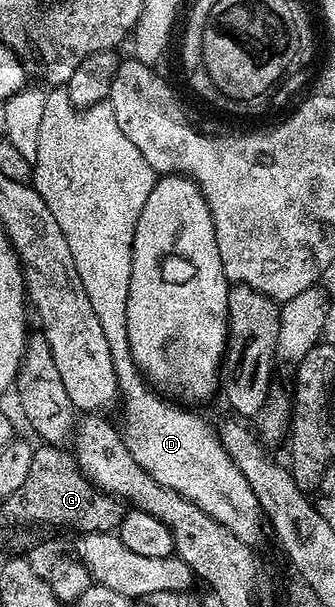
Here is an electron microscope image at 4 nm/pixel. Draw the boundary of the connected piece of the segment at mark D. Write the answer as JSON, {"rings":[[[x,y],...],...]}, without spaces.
{"rings":[[[53,89],[47,94],[43,121],[40,122],[38,157],[32,164],[31,185],[54,214],[59,229],[65,231],[67,245],[71,245],[71,257],[75,257],[75,269],[79,269],[83,289],[87,289],[87,297],[91,297],[91,309],[95,309],[95,317],[99,317],[99,326],[103,329],[107,350],[111,353],[111,365],[115,365],[119,399],[122,404],[125,402],[123,434],[125,442],[129,444],[129,452],[135,461],[139,461],[139,465],[143,465],[143,469],[147,469],[147,473],[151,473],[151,477],[155,477],[155,481],[159,481],[159,485],[175,489],[175,493],[199,505],[207,517],[215,517],[219,525],[231,529],[231,533],[235,533],[235,537],[244,543],[257,545],[261,539],[263,512],[257,495],[251,485],[247,485],[247,477],[243,477],[221,444],[220,434],[214,428],[212,431],[199,416],[172,407],[177,405],[166,401],[146,382],[131,357],[131,347],[127,341],[127,293],[131,289],[135,225],[138,224],[143,205],[147,205],[147,197],[151,197],[155,182],[151,165],[143,161],[143,153],[139,152],[138,146],[119,128],[112,103],[97,103],[81,110],[71,105],[68,90],[65,89]]]}

